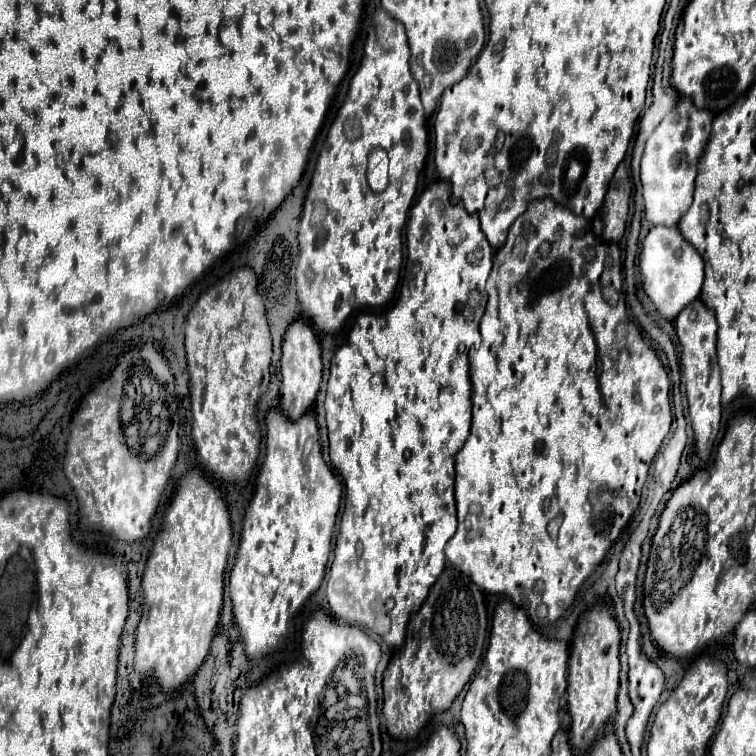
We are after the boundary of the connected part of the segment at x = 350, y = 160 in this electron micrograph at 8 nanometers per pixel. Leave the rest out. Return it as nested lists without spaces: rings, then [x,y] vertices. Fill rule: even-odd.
[[[377,9],[371,19],[363,59],[349,83],[345,103],[337,111],[337,117],[327,133],[327,141],[319,153],[299,223],[297,295],[301,313],[311,319],[319,331],[335,333],[343,327],[355,307],[379,307],[391,299],[399,283],[403,263],[403,225],[417,191],[417,179],[425,157],[425,113],[419,99],[419,85],[409,71],[409,43],[403,25],[387,15],[387,11]],[[373,147],[381,147],[389,157],[389,187],[381,195],[373,195],[365,179]]]

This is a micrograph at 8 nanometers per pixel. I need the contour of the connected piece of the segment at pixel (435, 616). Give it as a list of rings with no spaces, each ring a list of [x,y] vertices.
[[[447,565],[425,603],[407,623],[407,639],[383,675],[383,717],[395,739],[413,739],[427,719],[449,709],[475,673],[487,637],[483,591],[469,575]]]

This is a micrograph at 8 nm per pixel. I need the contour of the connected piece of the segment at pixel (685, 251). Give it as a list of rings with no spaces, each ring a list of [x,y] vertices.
[[[651,227],[649,235],[643,241],[641,251],[641,279],[645,285],[645,293],[655,303],[657,311],[665,319],[675,319],[679,311],[695,301],[701,293],[703,283],[703,259],[699,253],[683,239],[677,227]]]

